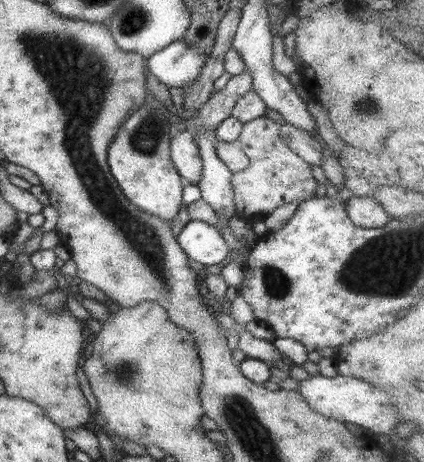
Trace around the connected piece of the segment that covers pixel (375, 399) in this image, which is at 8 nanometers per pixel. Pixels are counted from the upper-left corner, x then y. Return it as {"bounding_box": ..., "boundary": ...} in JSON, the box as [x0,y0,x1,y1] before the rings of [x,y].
{"bounding_box":[296,374,399,434],"boundary":[[[318,374],[305,378],[298,384],[299,387],[296,391],[307,401],[309,409],[313,409],[315,413],[327,419],[357,424],[357,426],[375,434],[389,434],[395,428],[395,424],[399,422],[388,393],[363,381],[363,379],[339,374],[333,378],[325,378],[325,376]]]}

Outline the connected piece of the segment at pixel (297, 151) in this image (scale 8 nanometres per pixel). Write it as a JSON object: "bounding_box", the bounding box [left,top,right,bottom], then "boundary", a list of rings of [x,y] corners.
{"bounding_box":[278,121,322,165],"boundary":[[[284,121],[278,125],[279,139],[301,160],[309,165],[319,165],[321,163],[322,144],[307,133]]]}

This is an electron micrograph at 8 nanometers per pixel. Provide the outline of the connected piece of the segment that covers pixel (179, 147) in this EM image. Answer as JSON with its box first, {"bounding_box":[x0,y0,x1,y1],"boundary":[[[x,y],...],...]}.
{"bounding_box":[170,130,202,185],"boundary":[[[187,130],[173,132],[170,138],[170,160],[175,170],[191,185],[201,179],[202,162],[194,136]]]}

